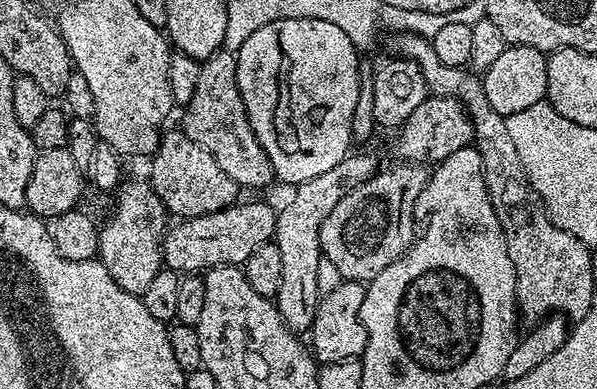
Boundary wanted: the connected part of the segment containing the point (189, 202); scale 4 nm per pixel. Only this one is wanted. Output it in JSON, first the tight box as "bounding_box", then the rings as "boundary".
{"bounding_box":[148,130,239,217],"boundary":[[[181,130],[163,131],[158,149],[149,157],[148,163],[150,163],[148,183],[160,198],[167,213],[174,215],[175,212],[175,217],[203,216],[239,203],[239,184],[228,178],[228,174],[224,174],[220,166],[216,166],[216,158],[212,158],[212,154],[204,150],[204,146],[192,142],[192,138],[185,136]]]}

